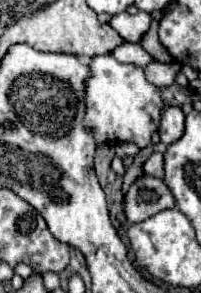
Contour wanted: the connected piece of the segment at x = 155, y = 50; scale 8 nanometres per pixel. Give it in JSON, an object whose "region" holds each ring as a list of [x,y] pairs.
{"region":[[[152,20],[152,26],[150,26],[150,52],[148,54],[160,62],[172,62],[172,56],[166,52],[166,48],[158,40],[158,20]]]}

